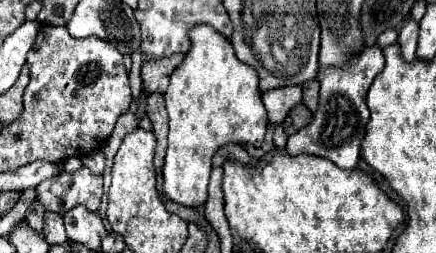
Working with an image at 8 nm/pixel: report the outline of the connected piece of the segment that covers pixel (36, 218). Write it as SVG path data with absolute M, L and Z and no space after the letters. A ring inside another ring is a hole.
M35 199L25 214L25 219L28 220L29 225L42 237L44 237L43 220L45 212L42 204Z

